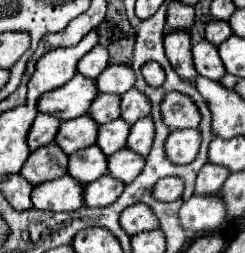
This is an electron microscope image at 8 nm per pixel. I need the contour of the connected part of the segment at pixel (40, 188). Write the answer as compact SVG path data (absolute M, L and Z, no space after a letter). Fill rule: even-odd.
M64 174L56 180L38 184L32 192L32 202L38 210L74 212L84 206L84 186L70 174Z

